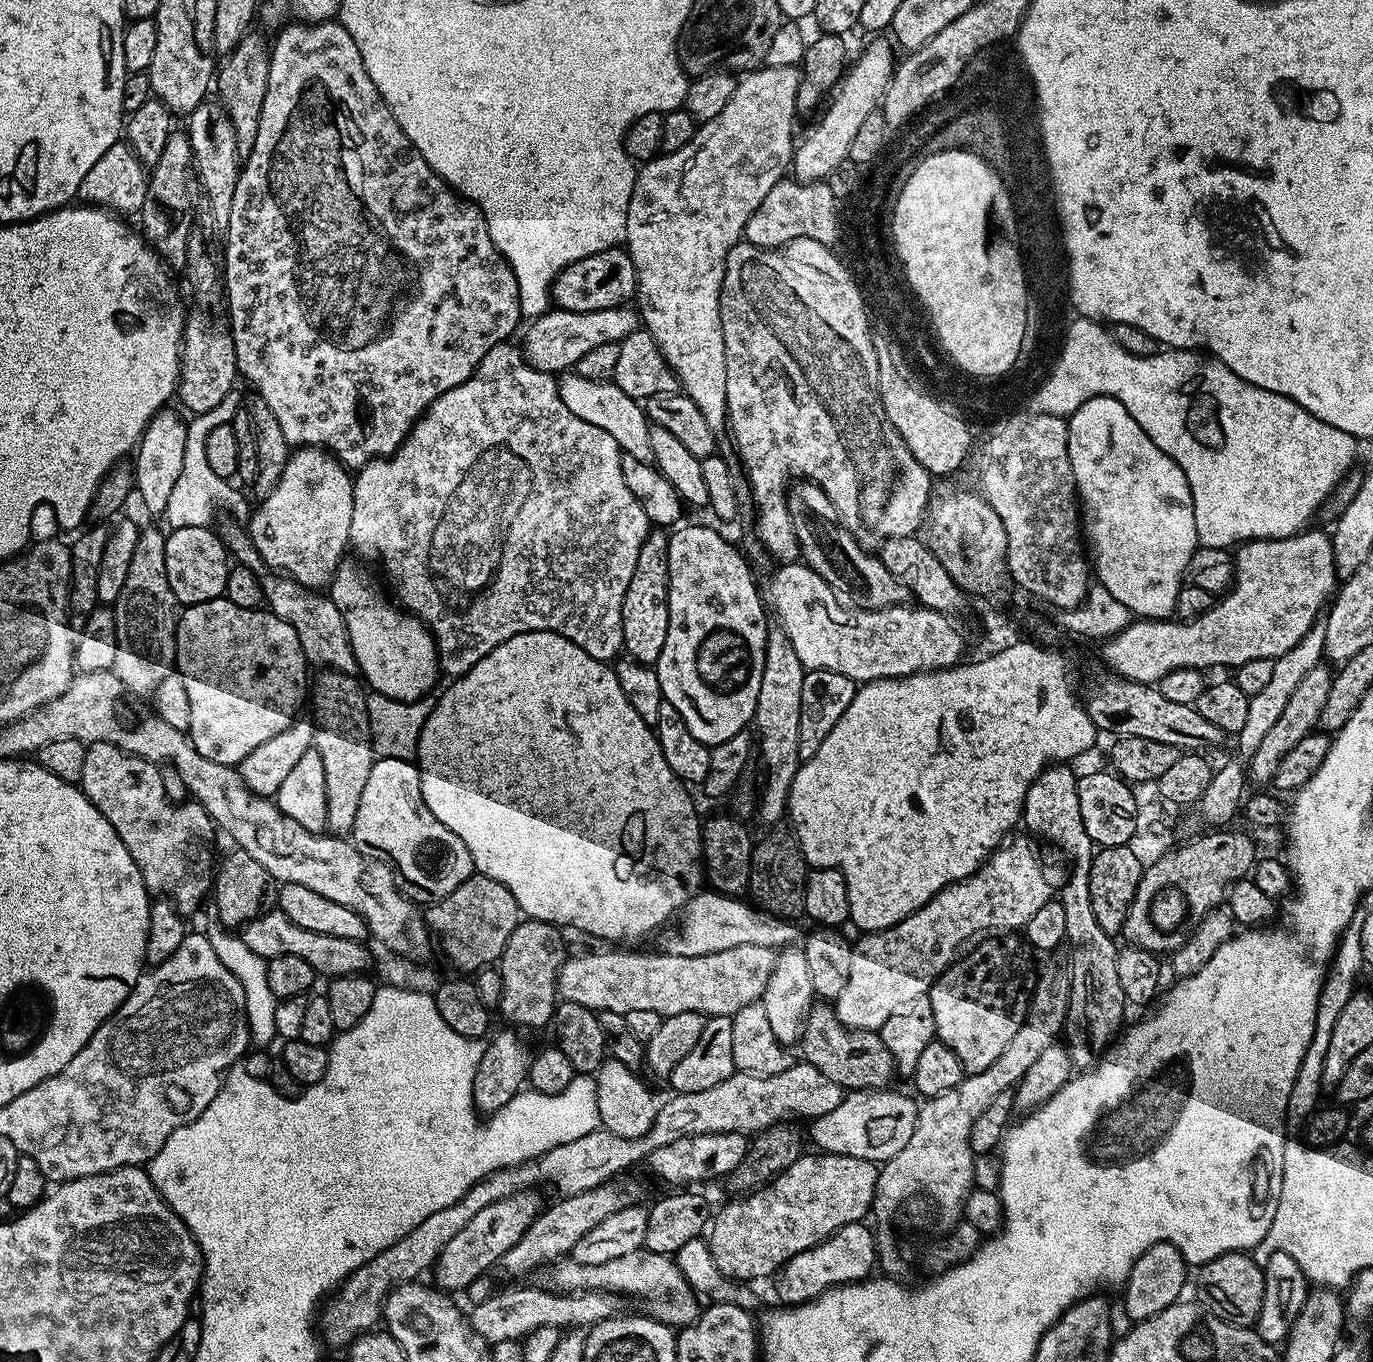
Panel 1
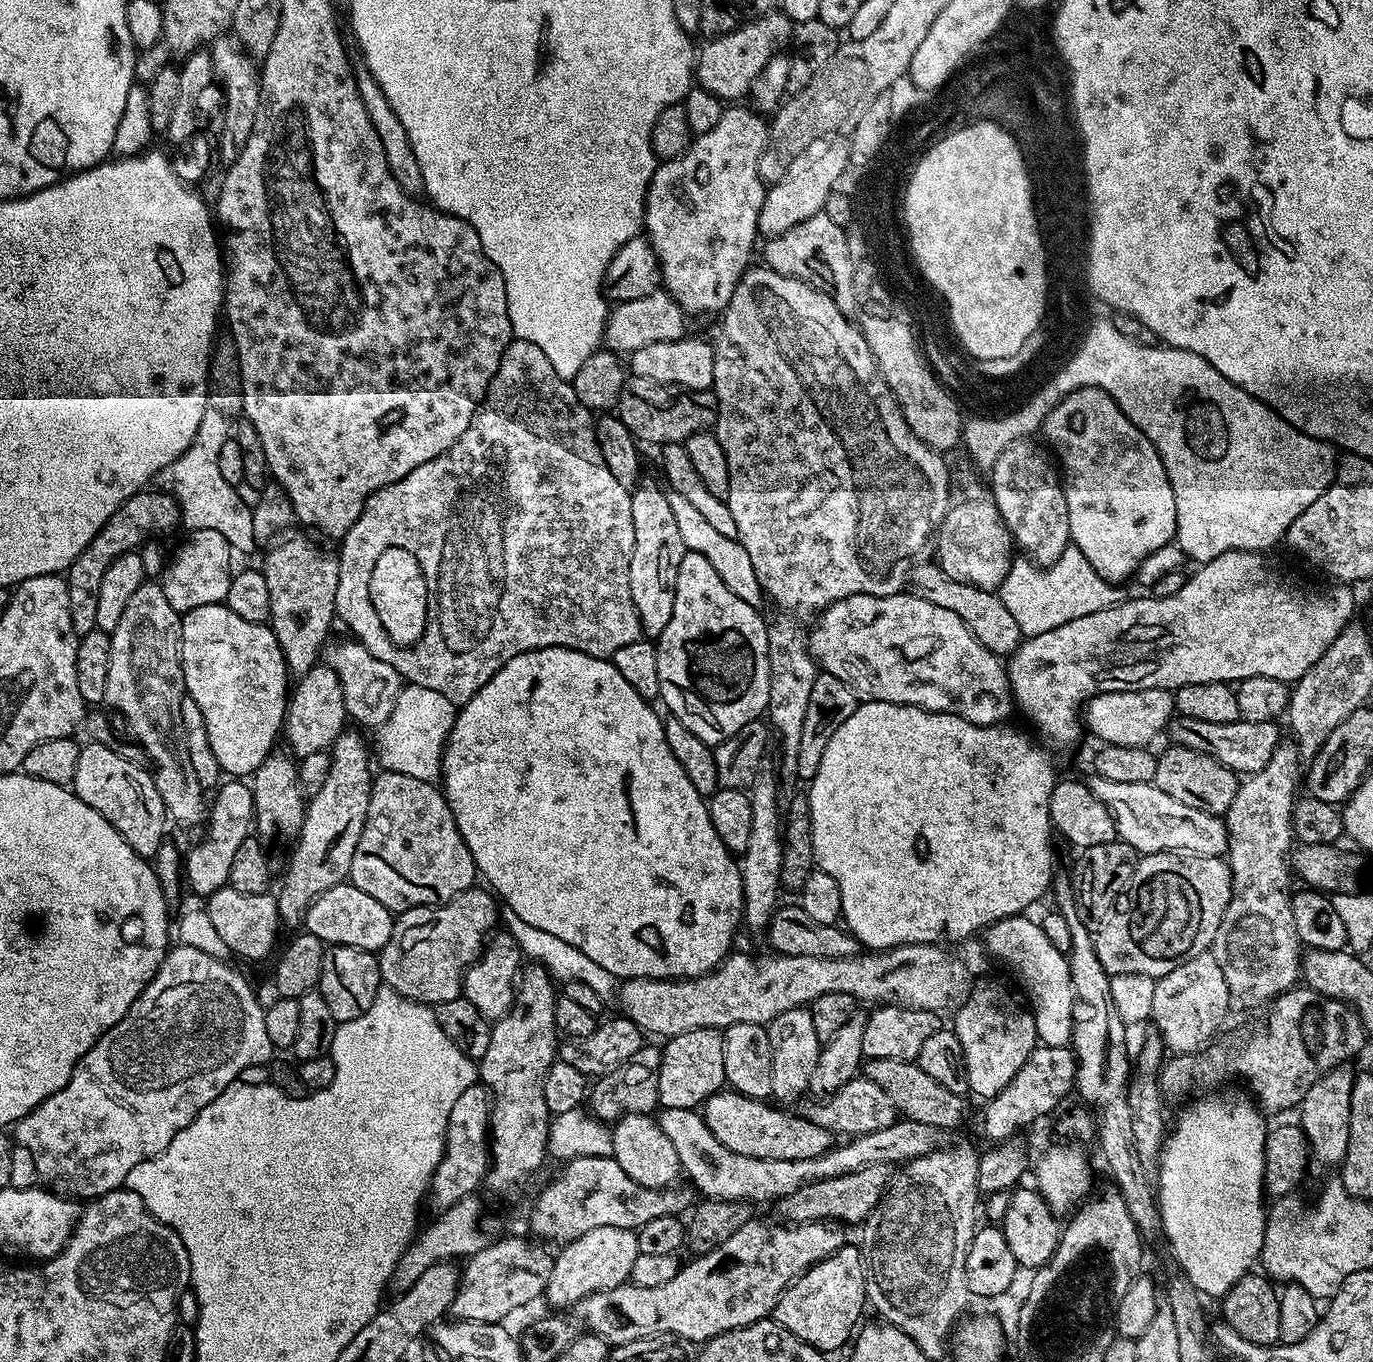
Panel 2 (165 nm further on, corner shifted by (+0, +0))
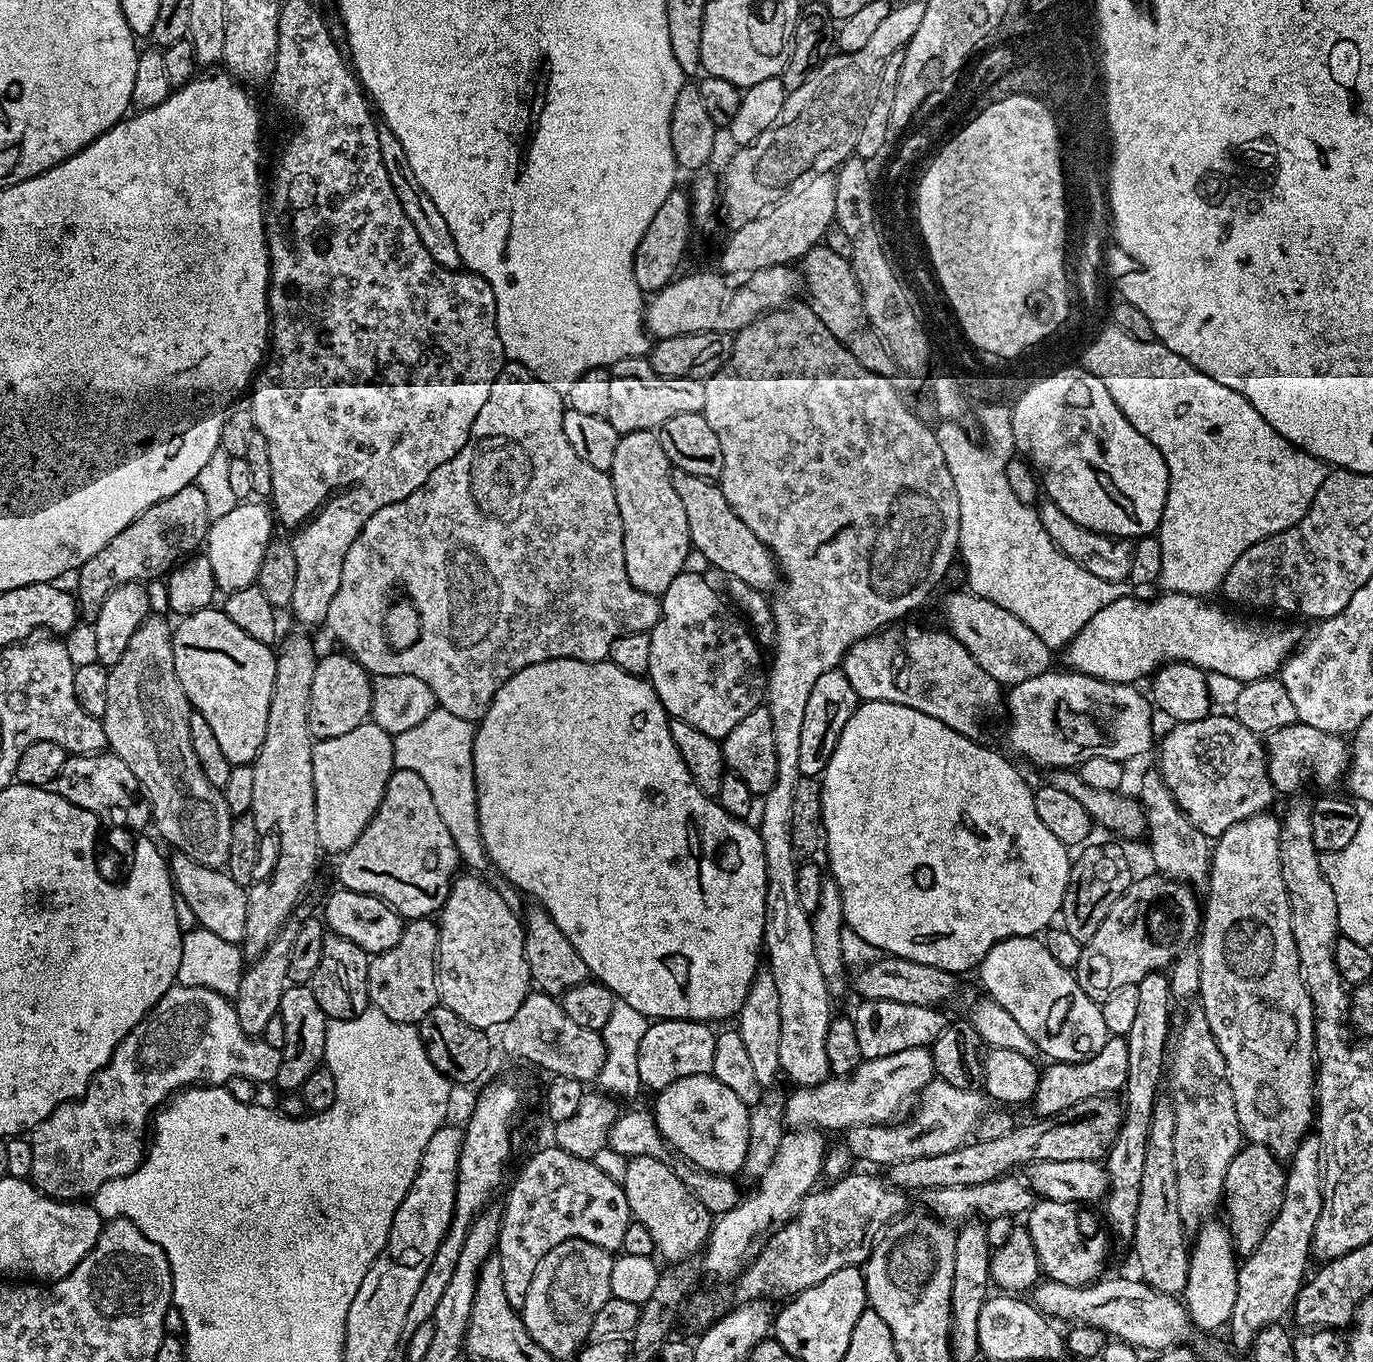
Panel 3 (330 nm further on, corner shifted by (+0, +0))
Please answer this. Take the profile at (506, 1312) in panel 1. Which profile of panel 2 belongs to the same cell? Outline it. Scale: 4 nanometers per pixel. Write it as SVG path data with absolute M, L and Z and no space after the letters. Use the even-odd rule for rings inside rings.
M753 1218L746 1222L746 1226L742 1226L742 1230L738 1230L738 1234L726 1238L726 1242L722 1242L714 1250L697 1255L688 1265L685 1263L674 1274L674 1278L662 1286L647 1287L625 1282L610 1290L598 1290L575 1304L575 1319L595 1336L601 1336L609 1346L649 1338L693 1340L696 1346L700 1346L705 1340L726 1330L738 1330L742 1326L750 1326L771 1317L772 1309L789 1284L794 1283L807 1268L822 1262L846 1243L845 1229L836 1222L812 1220L808 1224L779 1223L771 1224L768 1220Z

